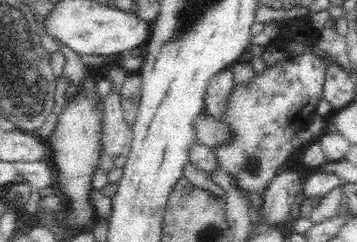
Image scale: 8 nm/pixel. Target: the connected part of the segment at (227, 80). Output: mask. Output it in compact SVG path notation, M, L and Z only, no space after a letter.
M230 68L218 71L206 85L205 114L221 120L225 102L233 91L235 82Z

